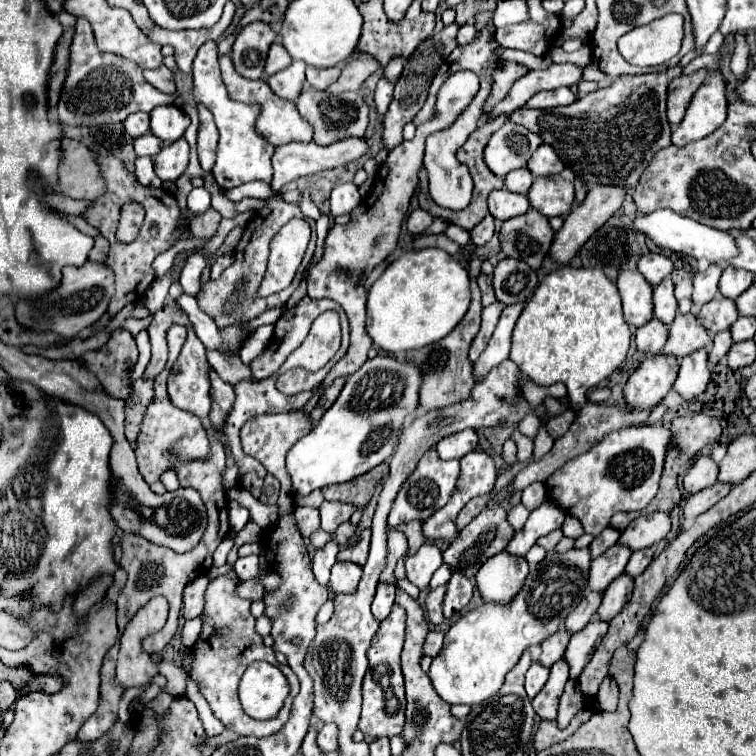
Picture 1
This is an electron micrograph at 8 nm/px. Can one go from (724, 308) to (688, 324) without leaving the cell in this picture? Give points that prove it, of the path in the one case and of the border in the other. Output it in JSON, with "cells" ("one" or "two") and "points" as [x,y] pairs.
{"cells":"two","points":[[696,311],[698,321],[702,324],[702,327],[704,327],[704,329],[706,329],[706,331],[712,337]]}

